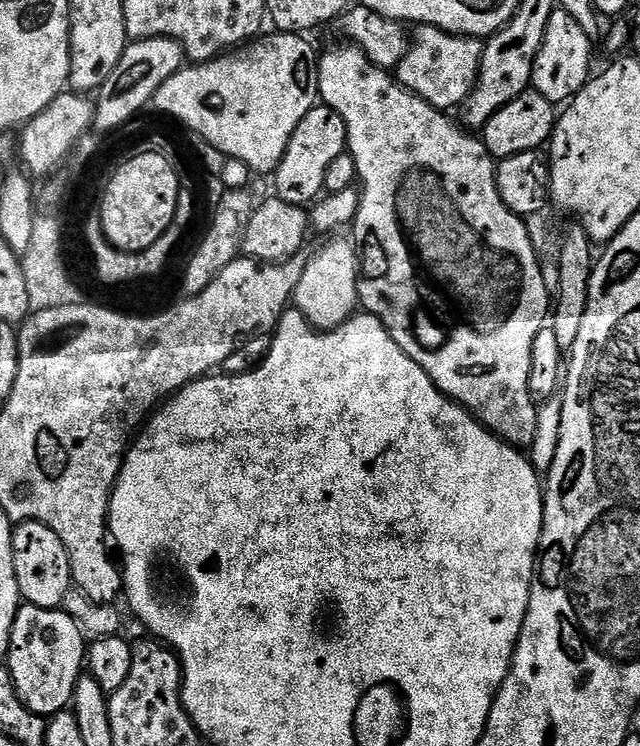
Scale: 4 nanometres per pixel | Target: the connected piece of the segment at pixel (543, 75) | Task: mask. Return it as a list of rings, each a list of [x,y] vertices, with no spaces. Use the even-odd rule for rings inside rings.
[[[557,10],[550,14],[550,22],[546,22],[546,30],[542,38],[542,46],[538,50],[538,58],[534,62],[532,71],[532,88],[541,92],[553,106],[563,105],[571,101],[572,97],[588,83],[590,71],[588,67],[592,64],[592,44],[588,41],[588,32],[568,12]]]

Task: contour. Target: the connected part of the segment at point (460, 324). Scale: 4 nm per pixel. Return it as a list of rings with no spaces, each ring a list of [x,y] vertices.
[[[341,43],[341,48],[332,48],[321,55],[318,60],[318,78],[320,79],[319,99],[323,107],[332,108],[342,114],[342,122],[346,122],[348,135],[347,152],[354,158],[354,166],[358,177],[360,205],[356,211],[354,229],[364,241],[359,241],[358,248],[362,253],[362,271],[358,286],[359,307],[367,315],[376,316],[382,326],[398,342],[398,346],[434,382],[436,389],[445,398],[459,404],[467,412],[472,413],[488,431],[500,437],[505,444],[521,450],[531,449],[534,434],[538,430],[537,401],[530,394],[530,350],[534,350],[534,338],[538,338],[538,330],[546,327],[550,320],[550,289],[544,281],[544,272],[540,269],[540,256],[532,245],[525,217],[514,214],[502,202],[502,194],[498,194],[496,181],[497,161],[486,150],[483,139],[471,131],[465,130],[455,119],[452,120],[447,111],[427,104],[421,96],[407,92],[396,81],[391,71],[372,64],[370,58],[357,44]]]

